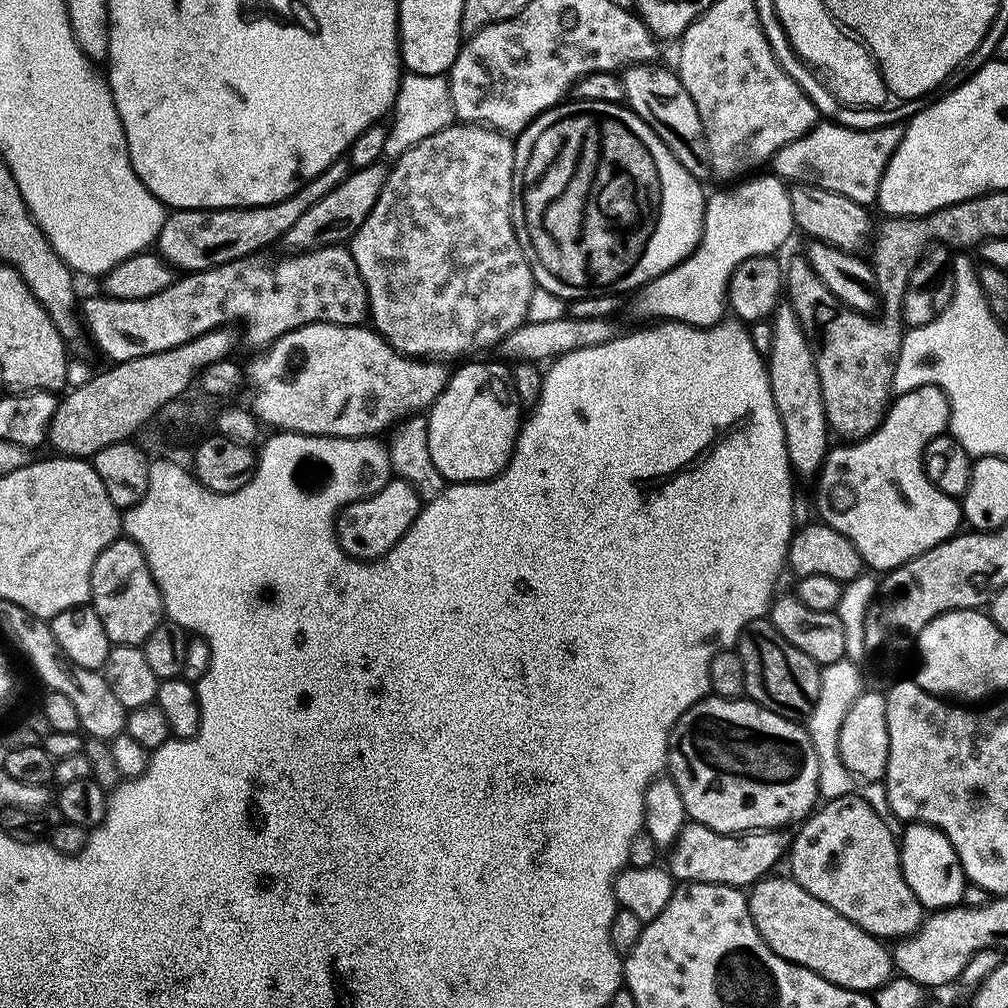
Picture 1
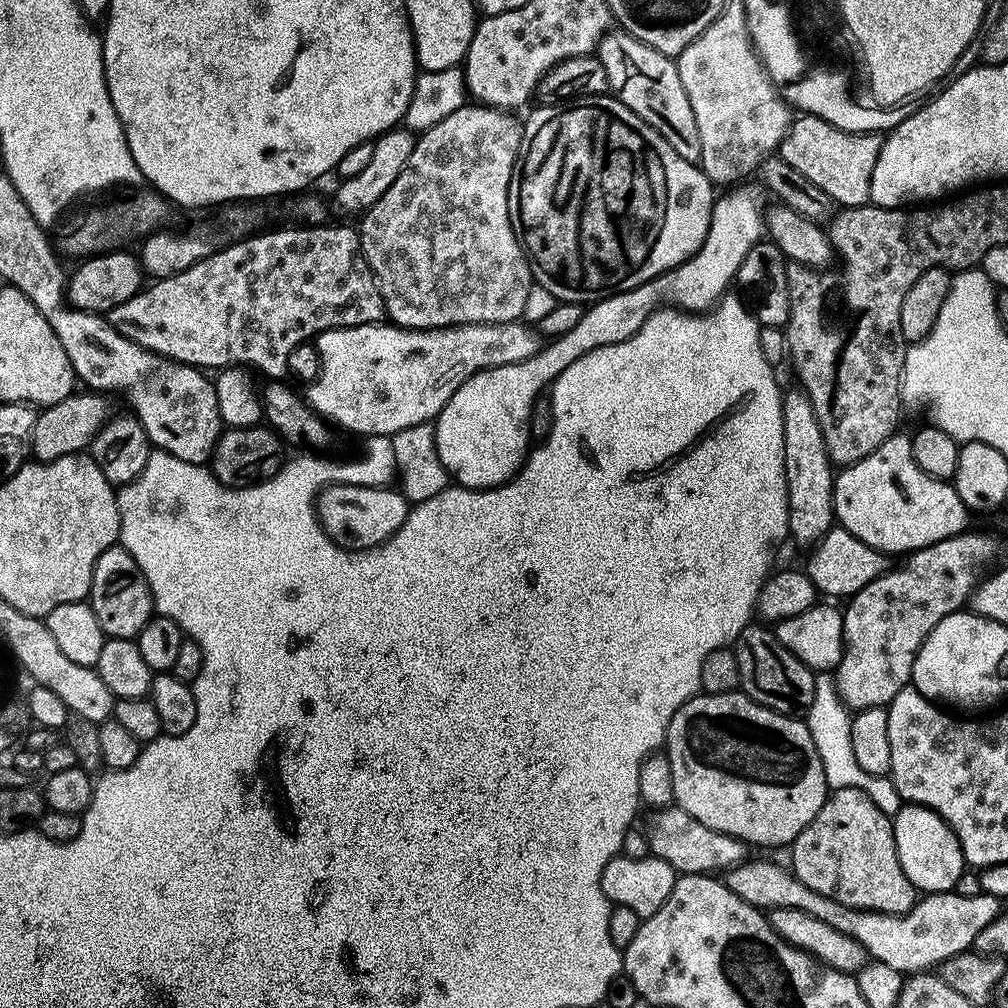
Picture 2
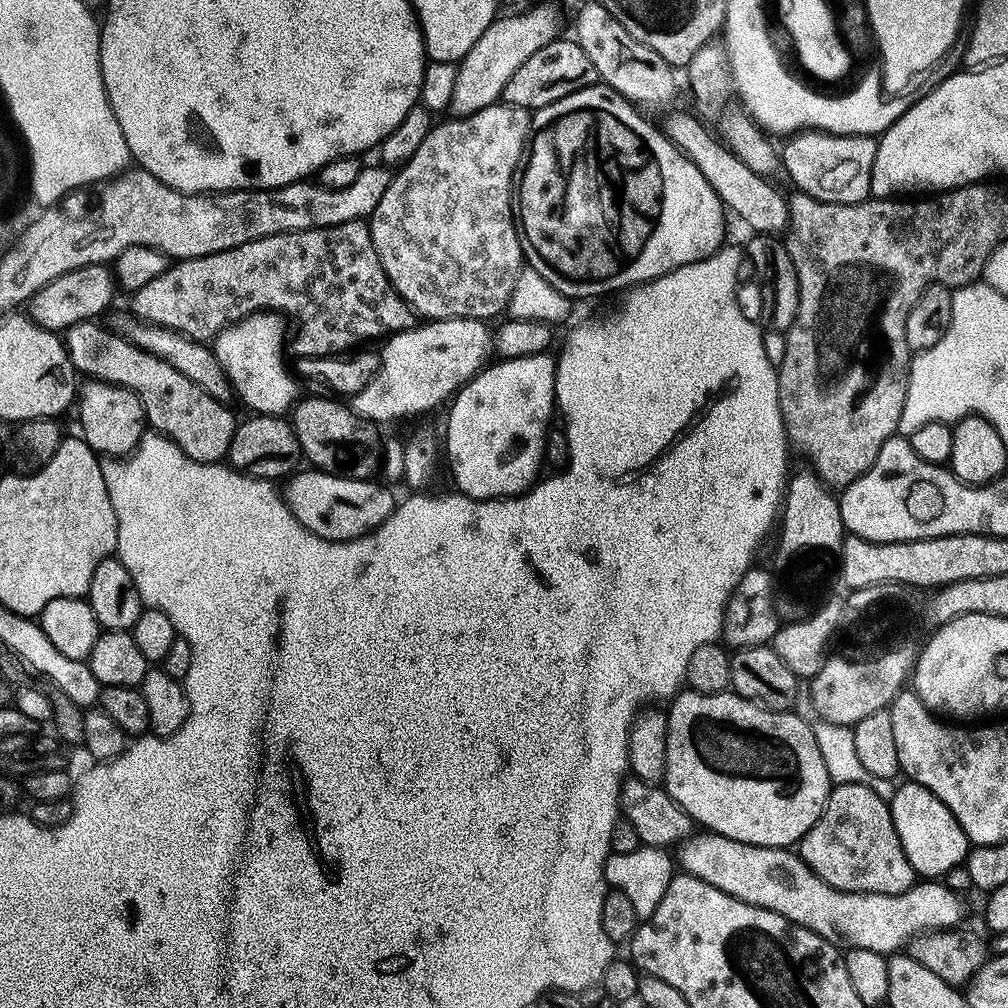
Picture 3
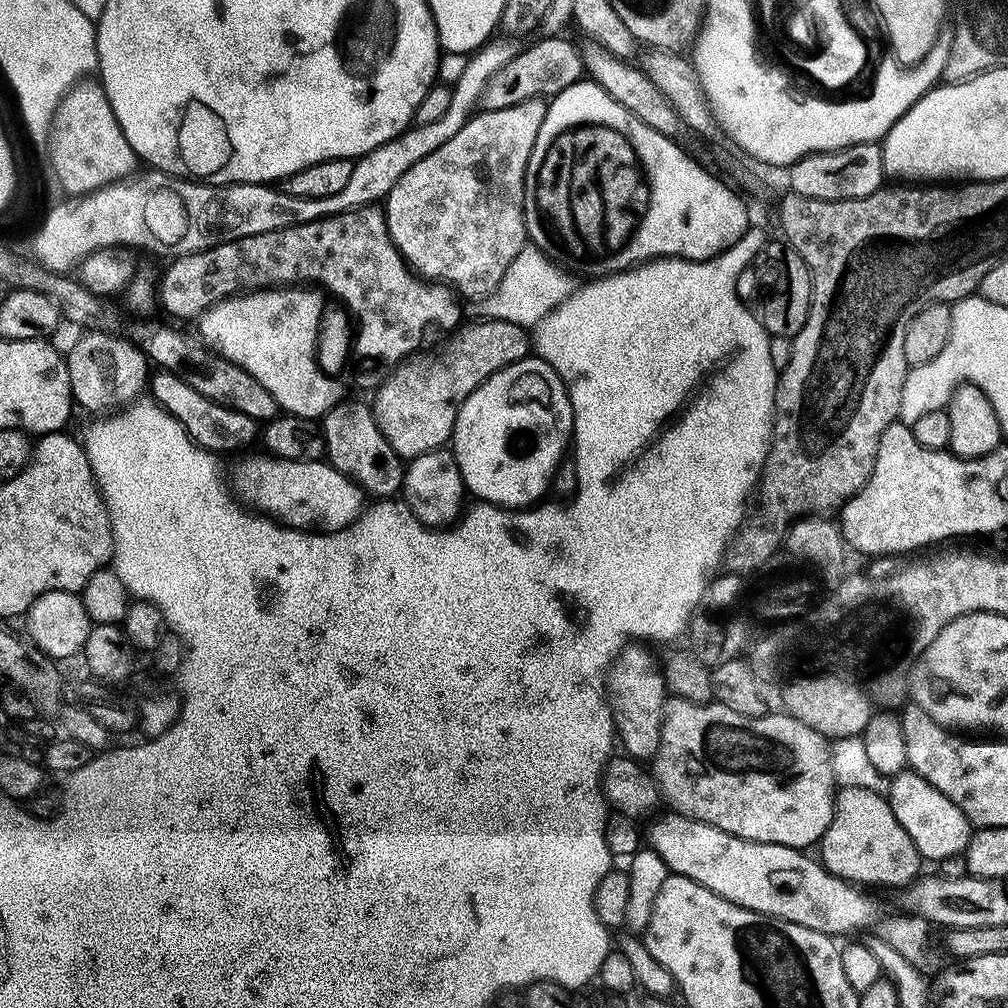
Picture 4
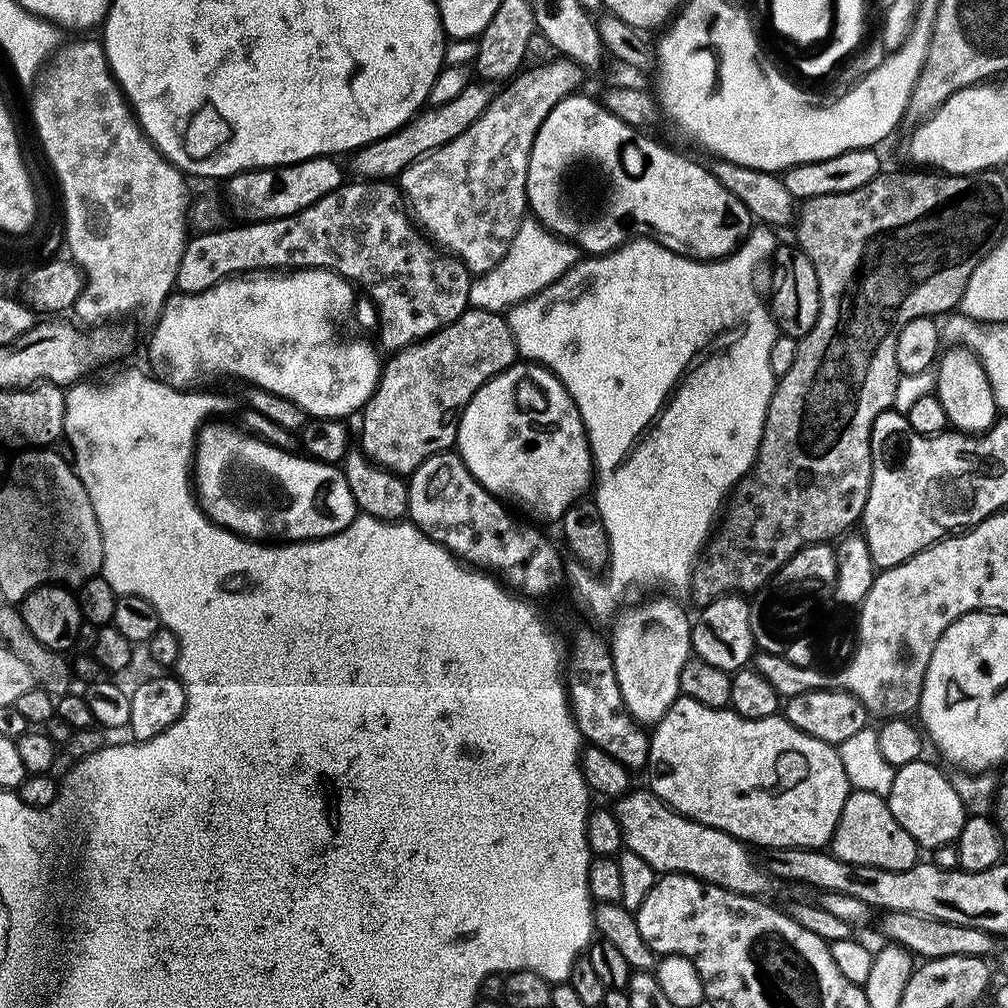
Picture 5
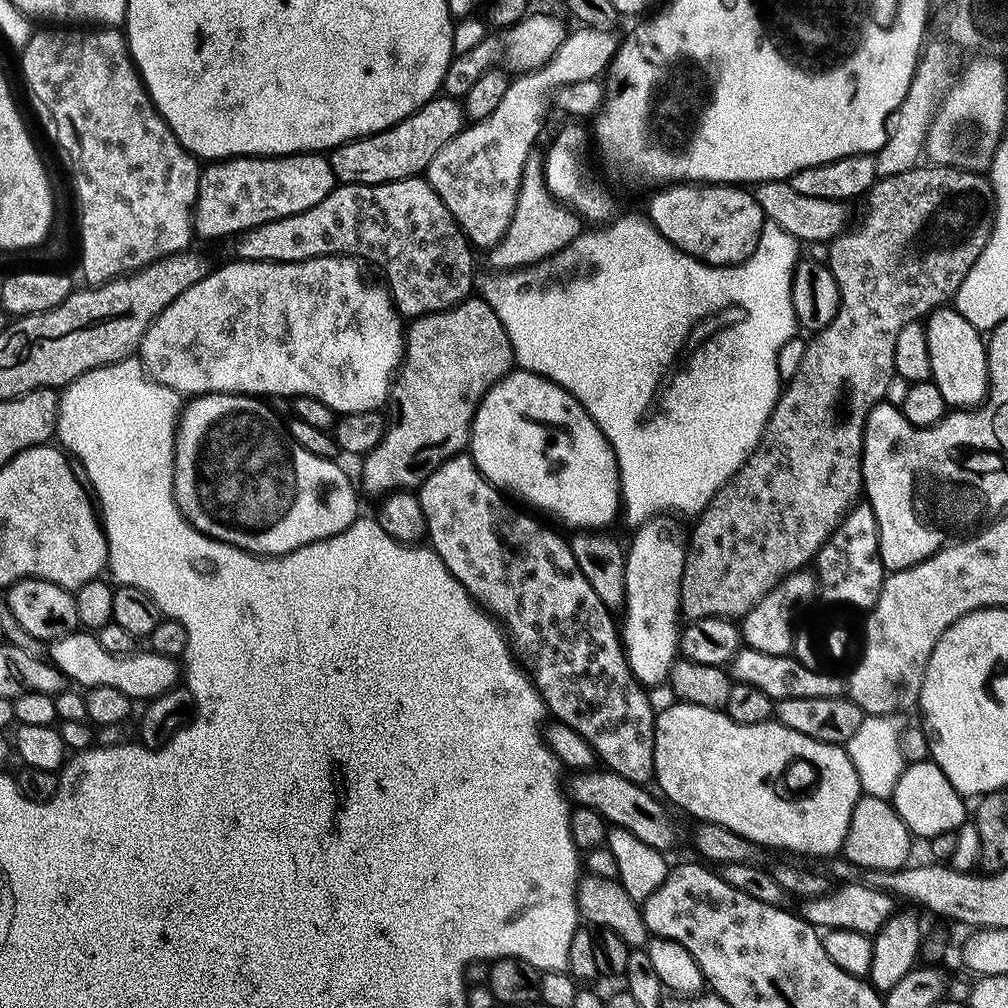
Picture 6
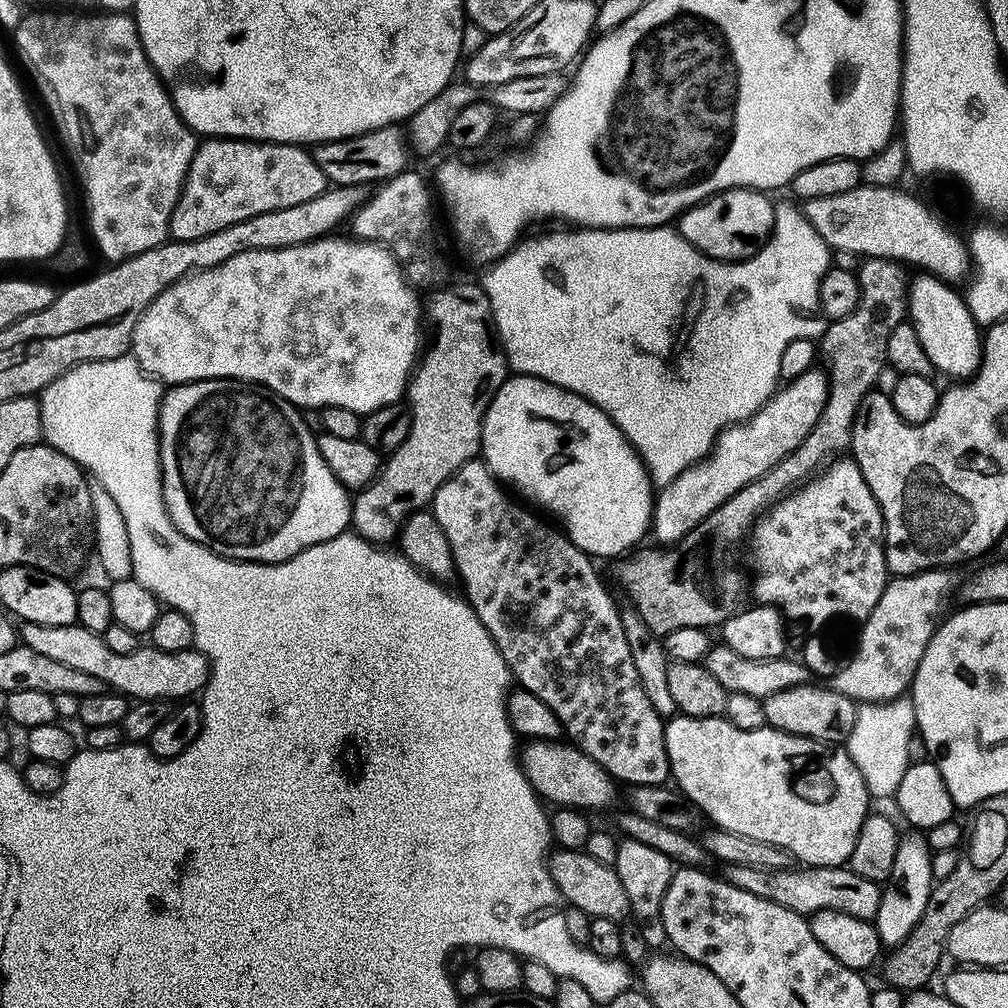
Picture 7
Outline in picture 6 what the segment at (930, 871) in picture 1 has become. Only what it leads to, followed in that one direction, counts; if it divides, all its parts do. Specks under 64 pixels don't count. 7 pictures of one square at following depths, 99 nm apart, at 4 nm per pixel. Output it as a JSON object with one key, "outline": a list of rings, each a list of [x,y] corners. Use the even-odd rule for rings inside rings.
{"outline":[[[931,759],[908,764],[898,778],[898,786],[890,799],[896,807],[896,813],[902,818],[902,822],[906,822],[909,832],[916,838],[931,838],[938,834],[956,832],[966,823],[965,797],[954,790],[950,778],[946,778],[946,774],[942,774],[942,770]]]}

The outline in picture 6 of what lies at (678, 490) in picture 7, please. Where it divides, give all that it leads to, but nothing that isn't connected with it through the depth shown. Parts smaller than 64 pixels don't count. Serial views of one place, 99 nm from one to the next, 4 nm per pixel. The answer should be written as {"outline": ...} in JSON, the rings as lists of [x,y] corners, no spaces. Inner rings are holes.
{"outline":[[[658,514],[649,517],[635,529],[635,536],[624,552],[623,586],[625,598],[622,612],[624,618],[620,620],[621,643],[625,656],[631,666],[632,675],[646,688],[662,685],[669,679],[672,664],[679,653],[679,638],[682,631],[682,613],[680,610],[681,578],[684,573],[686,553],[680,543],[673,542],[673,517]]]}

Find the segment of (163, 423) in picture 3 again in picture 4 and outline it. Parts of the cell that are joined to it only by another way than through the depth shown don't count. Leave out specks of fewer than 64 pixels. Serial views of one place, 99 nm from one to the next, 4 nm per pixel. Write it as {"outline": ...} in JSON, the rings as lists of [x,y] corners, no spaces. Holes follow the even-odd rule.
{"outline":[[[160,370],[151,377],[150,396],[155,403],[159,404],[161,408],[165,408],[184,427],[188,437],[199,448],[205,448],[207,452],[221,454],[220,452],[237,451],[236,453],[239,453],[241,450],[244,450],[239,450],[239,448],[246,447],[255,436],[257,439],[258,422],[254,418],[250,418],[246,414],[238,414],[238,410],[230,410],[226,406],[218,406],[218,402],[210,402],[210,398],[205,398],[203,394],[198,394],[198,390],[194,390],[194,386],[190,386],[181,376],[175,376],[172,372]]]}

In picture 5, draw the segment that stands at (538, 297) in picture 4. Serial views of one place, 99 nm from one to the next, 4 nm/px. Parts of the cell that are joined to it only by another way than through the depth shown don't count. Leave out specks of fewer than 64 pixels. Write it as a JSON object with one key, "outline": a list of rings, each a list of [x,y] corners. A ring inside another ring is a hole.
{"outline":[[[526,218],[520,224],[510,247],[498,264],[488,272],[473,277],[469,305],[488,312],[504,312],[515,304],[553,284],[557,278],[581,259],[581,252],[571,241],[553,235],[534,218]]]}

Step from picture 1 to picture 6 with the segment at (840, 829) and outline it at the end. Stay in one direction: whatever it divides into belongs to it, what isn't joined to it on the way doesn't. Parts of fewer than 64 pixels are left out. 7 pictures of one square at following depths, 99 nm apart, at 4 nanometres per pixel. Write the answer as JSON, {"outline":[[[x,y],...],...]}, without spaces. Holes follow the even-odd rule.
{"outline":[[[861,795],[860,801],[850,814],[850,826],[842,849],[843,859],[860,870],[869,872],[896,872],[909,863],[914,837],[906,822],[896,813],[891,799],[883,800],[873,796]]]}

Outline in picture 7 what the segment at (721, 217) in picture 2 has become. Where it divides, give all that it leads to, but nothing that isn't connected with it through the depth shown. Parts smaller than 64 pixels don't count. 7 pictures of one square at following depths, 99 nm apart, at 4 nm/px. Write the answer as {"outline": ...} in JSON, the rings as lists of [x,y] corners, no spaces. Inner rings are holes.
{"outline":[[[509,375],[502,387],[494,394],[494,398],[484,415],[482,430],[480,431],[480,450],[483,463],[487,464],[497,480],[505,485],[513,484],[522,495],[529,496],[534,503],[541,504],[548,512],[553,512],[560,519],[558,521],[559,527],[563,529],[568,539],[593,558],[599,558],[599,556],[623,557],[629,550],[635,549],[641,543],[639,540],[643,538],[644,532],[646,536],[649,531],[652,522],[654,485],[648,469],[645,468],[636,449],[632,447],[632,443],[620,433],[620,427],[596,403],[587,400],[585,396],[579,396],[577,392],[571,392],[537,376]]]}

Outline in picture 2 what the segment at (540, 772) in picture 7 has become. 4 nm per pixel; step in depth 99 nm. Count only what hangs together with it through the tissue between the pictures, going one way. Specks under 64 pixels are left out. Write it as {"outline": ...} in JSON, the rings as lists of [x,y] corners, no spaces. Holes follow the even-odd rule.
{"outline":[[[745,859],[743,864],[727,869],[726,883],[738,898],[750,902],[761,910],[793,908],[816,916],[826,926],[834,926],[842,934],[854,938],[872,960],[886,962],[894,970],[905,974],[915,974],[935,969],[944,960],[960,952],[969,951],[975,945],[978,934],[990,926],[1002,911],[1002,900],[981,894],[974,898],[962,898],[955,890],[934,892],[919,897],[909,912],[904,915],[885,912],[863,912],[857,908],[847,908],[814,890],[802,886],[802,882],[787,867],[772,860]]]}

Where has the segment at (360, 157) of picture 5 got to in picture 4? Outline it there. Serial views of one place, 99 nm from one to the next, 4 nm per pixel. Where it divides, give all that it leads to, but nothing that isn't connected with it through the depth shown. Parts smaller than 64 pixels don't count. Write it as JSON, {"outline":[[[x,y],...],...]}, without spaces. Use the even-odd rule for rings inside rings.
{"outline":[[[548,34],[545,40],[536,40],[529,48],[517,51],[486,82],[480,95],[479,107],[485,112],[506,110],[523,100],[551,98],[557,96],[566,86],[577,84],[585,75],[584,59],[580,56],[580,48],[572,45],[564,34]]]}

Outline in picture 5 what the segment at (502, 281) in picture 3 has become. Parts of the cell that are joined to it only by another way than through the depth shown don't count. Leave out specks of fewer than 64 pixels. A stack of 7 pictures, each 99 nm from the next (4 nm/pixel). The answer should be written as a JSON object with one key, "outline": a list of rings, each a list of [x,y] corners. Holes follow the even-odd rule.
{"outline":[[[552,59],[556,60],[540,64],[537,68],[529,67],[511,82],[505,83],[501,87],[504,89],[493,95],[487,110],[467,130],[458,134],[458,138],[446,142],[446,146],[434,149],[427,156],[421,156],[398,177],[398,187],[413,221],[429,241],[435,242],[449,256],[458,257],[473,274],[490,271],[509,249],[514,234],[517,234],[529,211],[526,178],[534,138],[542,122],[546,122],[546,114],[550,114],[560,100],[573,95],[579,89],[576,87],[580,79],[586,76],[585,69],[572,60]]]}

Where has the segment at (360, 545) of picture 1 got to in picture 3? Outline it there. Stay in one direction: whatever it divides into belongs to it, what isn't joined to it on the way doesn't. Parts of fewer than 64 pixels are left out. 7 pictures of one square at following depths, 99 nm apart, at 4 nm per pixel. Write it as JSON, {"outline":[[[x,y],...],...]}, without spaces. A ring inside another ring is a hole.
{"outline":[[[319,470],[304,471],[287,477],[282,488],[284,502],[294,518],[306,526],[306,530],[327,540],[353,540],[373,532],[382,522],[386,522],[398,503],[397,497],[392,497],[391,490],[377,482],[353,480],[348,475]]]}

